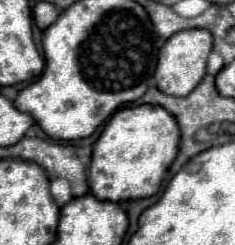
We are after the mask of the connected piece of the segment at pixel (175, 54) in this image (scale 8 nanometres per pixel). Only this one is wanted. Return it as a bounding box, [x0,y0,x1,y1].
[156,28,212,96]

